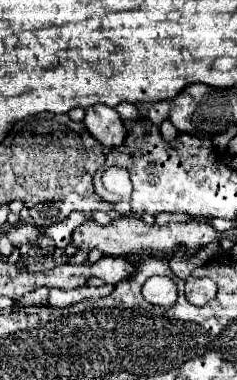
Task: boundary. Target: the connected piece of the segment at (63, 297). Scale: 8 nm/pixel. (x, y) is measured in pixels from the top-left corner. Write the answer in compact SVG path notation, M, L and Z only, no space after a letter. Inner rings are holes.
M108 284L102 286L102 288L84 286L84 288L76 288L76 290L50 290L48 304L50 304L50 306L64 308L64 306L70 306L70 304L76 304L76 302L82 302L82 300L108 296L110 292L112 292L112 286L108 286Z

